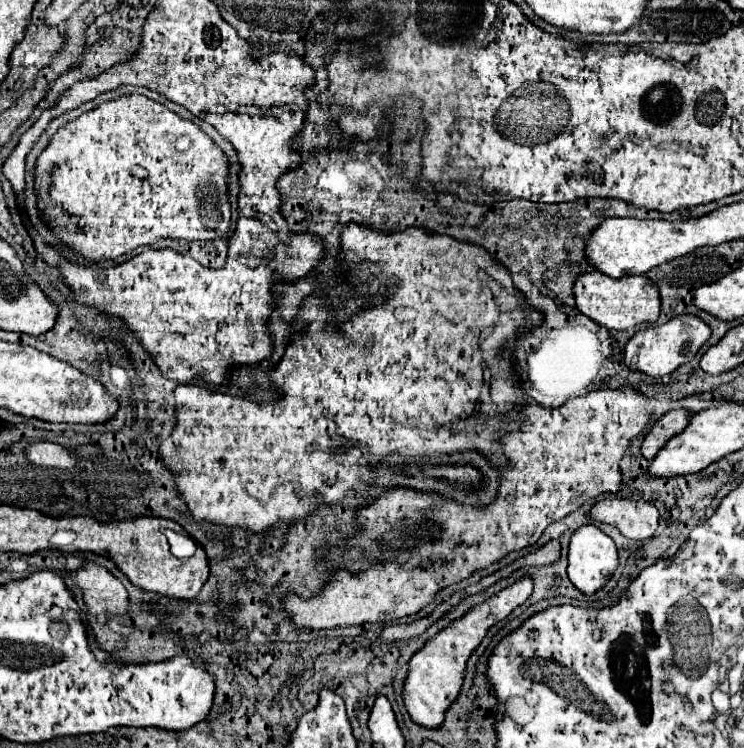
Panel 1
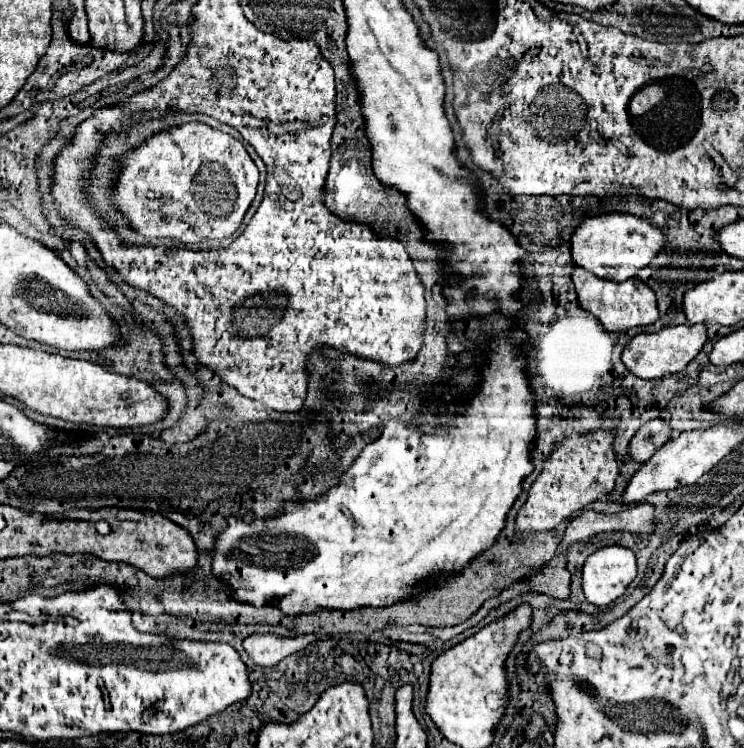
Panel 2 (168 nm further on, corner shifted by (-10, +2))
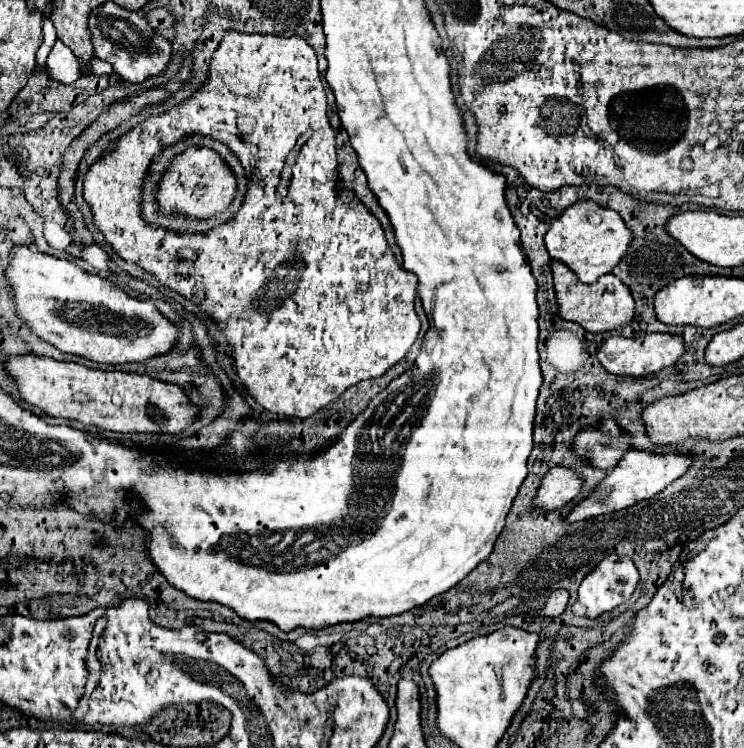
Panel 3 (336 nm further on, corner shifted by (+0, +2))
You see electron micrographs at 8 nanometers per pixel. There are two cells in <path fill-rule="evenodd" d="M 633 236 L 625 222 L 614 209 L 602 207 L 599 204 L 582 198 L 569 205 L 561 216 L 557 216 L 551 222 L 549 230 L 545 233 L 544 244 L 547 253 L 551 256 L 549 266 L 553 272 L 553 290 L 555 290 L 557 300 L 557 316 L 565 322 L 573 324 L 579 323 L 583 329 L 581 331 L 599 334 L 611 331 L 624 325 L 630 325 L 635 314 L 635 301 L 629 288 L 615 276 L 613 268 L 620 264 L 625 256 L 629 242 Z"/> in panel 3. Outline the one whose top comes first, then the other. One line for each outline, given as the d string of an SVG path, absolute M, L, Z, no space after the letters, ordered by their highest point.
M582 198L569 205L561 216L551 222L544 236L544 244L552 260L565 263L579 281L593 284L620 264L632 238L631 231L614 209Z
M551 260L549 266L553 272L553 290L555 290L558 305L557 316L559 316L560 319L564 319L565 322L570 324L573 324L572 321L575 321L575 323L579 323L579 325L583 327L581 330L583 333L588 332L592 334L608 332L618 327L624 327L624 325L630 325L635 314L635 301L629 288L627 288L623 281L615 276L613 272L599 277L593 284L585 284L579 281L579 278L573 274L573 271L571 271L565 263Z

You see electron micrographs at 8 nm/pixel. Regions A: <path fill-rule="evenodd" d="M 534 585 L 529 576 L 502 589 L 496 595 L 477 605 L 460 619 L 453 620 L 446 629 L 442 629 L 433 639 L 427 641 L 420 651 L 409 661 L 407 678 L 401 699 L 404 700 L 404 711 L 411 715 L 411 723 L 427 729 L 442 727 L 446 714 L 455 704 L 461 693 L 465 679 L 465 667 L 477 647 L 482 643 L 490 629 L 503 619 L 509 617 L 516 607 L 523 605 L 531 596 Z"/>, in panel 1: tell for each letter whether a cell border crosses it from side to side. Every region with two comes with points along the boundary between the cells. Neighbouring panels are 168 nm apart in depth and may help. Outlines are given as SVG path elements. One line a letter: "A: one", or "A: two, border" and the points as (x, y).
A: one

